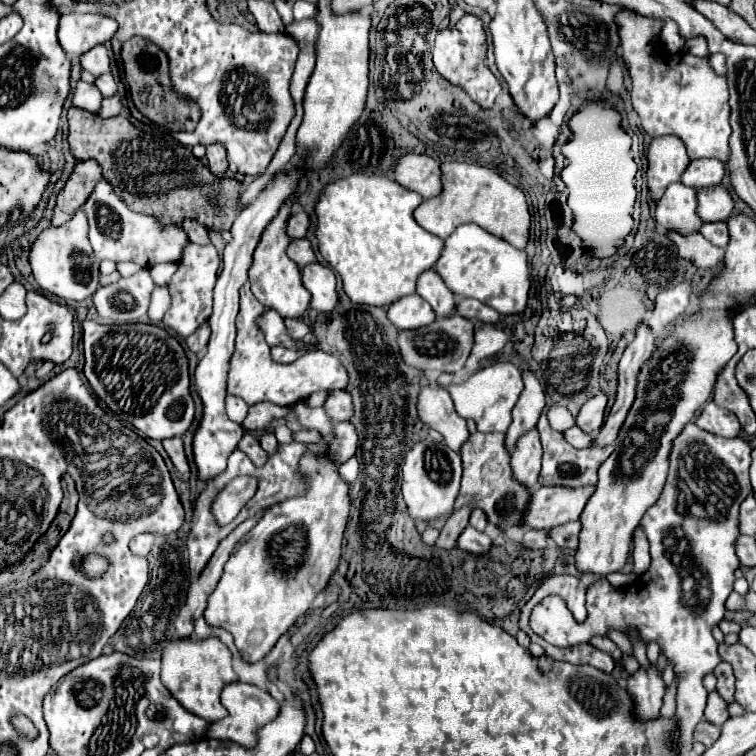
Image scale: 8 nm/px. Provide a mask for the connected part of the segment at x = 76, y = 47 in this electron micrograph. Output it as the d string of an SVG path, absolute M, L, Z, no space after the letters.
M65 14L59 22L59 44L73 58L89 52L97 44L105 44L117 32L113 18L97 14Z

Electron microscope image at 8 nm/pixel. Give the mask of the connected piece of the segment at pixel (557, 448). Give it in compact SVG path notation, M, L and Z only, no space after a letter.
M541 414L537 422L537 432L541 436L541 446L543 446L543 468L539 476L539 484L545 486L569 486L569 488L579 488L579 486L591 486L597 482L597 470L603 464L607 456L611 456L613 446L603 446L603 448L587 448L587 450L577 450L567 440L563 438L561 432L553 430L547 422L547 416Z

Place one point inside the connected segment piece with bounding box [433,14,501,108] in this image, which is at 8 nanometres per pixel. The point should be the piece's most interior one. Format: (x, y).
(457, 58)

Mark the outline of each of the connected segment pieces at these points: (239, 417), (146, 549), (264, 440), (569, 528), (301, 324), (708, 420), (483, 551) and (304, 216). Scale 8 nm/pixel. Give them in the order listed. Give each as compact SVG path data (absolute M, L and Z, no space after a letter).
M231 394L227 396L227 416L233 422L241 424L245 420L245 416L247 416L247 410L249 410L249 404L245 400L241 400L237 396L231 396Z
M139 534L130 541L129 548L133 554L139 554L139 556L147 556L147 554L151 552L151 544L153 544L153 541L153 534Z
M272 430L264 432L259 438L262 448L268 453L273 454L276 452L278 447L278 441Z
M571 522L571 524L563 524L563 526L557 526L557 528L551 528L547 534L559 548L575 548L579 530L581 530L581 524L579 522Z
M285 320L285 324L287 324L287 328L289 328L289 334L291 334L295 340L303 338L303 336L311 330L311 326L309 326L305 320Z
M709 400L701 414L695 418L695 424L711 434L717 436L725 436L725 438L733 438L739 434L741 424L737 420L737 416L733 416L733 412L719 408L717 404L713 404L713 400Z
M467 526L463 530L463 534L457 540L457 546L469 554L475 556L487 556L489 548L491 548L491 538L479 530L475 530L473 526Z
M301 210L301 212L297 212L297 214L293 214L289 218L287 232L289 232L291 238L305 238L309 226L311 226L311 218L309 218L309 214L305 210Z

